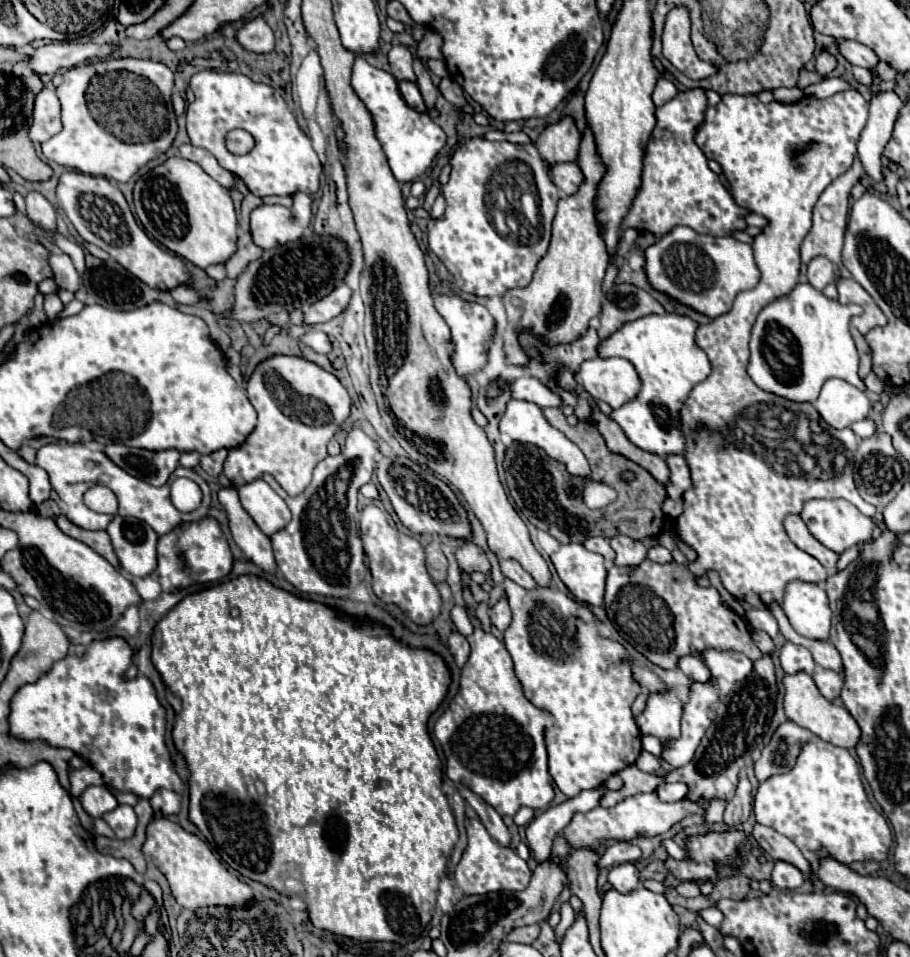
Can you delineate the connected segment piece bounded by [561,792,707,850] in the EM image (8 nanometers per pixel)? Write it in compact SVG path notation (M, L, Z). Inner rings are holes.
M655 792L651 794L635 794L631 798L625 798L623 802L615 804L613 808L603 808L603 806L597 806L585 814L577 812L571 820L571 824L561 830L561 834L567 838L567 842L575 848L581 848L581 846L589 846L589 848L595 848L607 840L607 838L617 838L617 840L631 840L635 836L645 836L645 838L655 838L655 836L661 836L665 834L673 824L681 822L683 818L687 816L705 816L707 814L707 802L703 802L703 798L699 800L689 800L689 798L683 798L679 802L661 802L657 798Z

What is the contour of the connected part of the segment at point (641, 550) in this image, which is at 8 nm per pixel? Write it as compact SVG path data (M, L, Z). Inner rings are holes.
M613 536L609 542L615 550L613 562L617 566L639 566L639 562L643 562L647 556L647 548L629 536Z

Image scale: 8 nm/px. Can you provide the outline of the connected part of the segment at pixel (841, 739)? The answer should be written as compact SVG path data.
M797 672L793 676L785 676L783 686L785 686L785 714L789 720L811 730L815 736L819 736L825 742L831 742L833 746L851 750L859 744L861 730L859 730L859 724L855 722L855 718L851 718L847 708L837 706L837 704L829 702L827 698L823 698L809 674Z

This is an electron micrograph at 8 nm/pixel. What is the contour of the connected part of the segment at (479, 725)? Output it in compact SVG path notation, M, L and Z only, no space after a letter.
M475 628L475 632L467 636L467 640L471 644L471 656L461 670L461 690L435 724L435 736L441 742L447 760L445 774L457 786L467 786L469 790L479 794L501 816L515 816L523 806L529 806L533 810L547 808L555 798L555 790L547 770L545 730L547 726L555 724L555 718L551 712L539 710L537 706L527 702L523 686L519 678L515 678L513 662L503 642L499 642L493 634L485 634L481 628Z

